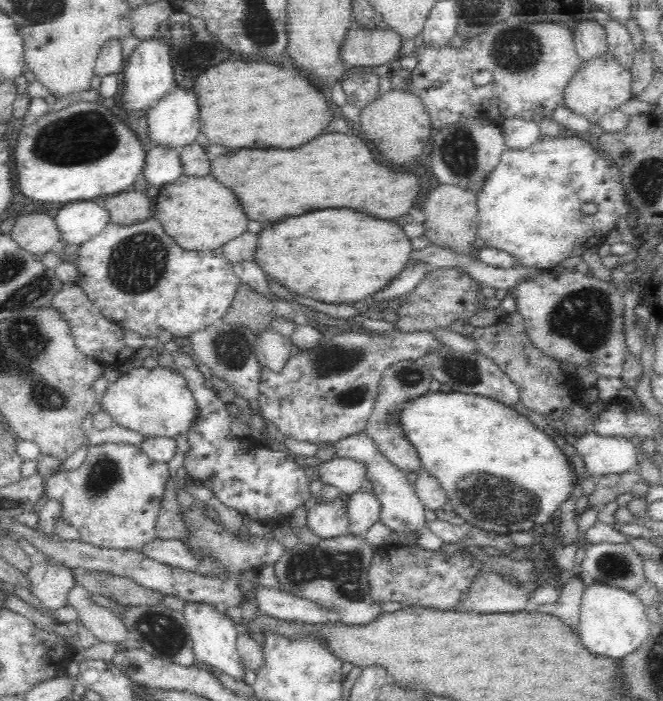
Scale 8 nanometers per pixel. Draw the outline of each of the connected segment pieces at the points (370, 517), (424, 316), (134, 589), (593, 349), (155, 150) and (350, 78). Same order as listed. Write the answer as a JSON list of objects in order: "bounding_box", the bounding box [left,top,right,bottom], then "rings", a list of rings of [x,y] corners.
[{"bounding_box":[348,490,381,537],"rings":[[[361,490],[349,496],[348,532],[364,537],[368,529],[379,521],[381,503],[370,490]]]},{"bounding_box":[394,268,480,331],"rings":[[[436,268],[420,280],[420,284],[406,295],[404,304],[396,308],[398,320],[394,323],[400,331],[430,331],[437,328],[450,330],[467,322],[480,312],[477,301],[477,284],[467,272],[456,268]]]},{"bounding_box":[73,570,164,606],"rings":[[[73,570],[75,583],[78,583],[90,591],[96,598],[114,597],[120,606],[154,606],[162,602],[164,594],[144,588],[130,578],[106,574],[104,572],[89,572],[88,570]]]},{"bounding_box":[508,267,629,378],"rings":[[[554,267],[542,276],[522,280],[508,290],[523,316],[532,344],[553,359],[589,366],[599,377],[618,378],[629,349],[624,340],[624,298],[614,284],[584,271]]]},{"bounding_box":[142,145,183,188],"rings":[[[154,145],[146,154],[146,164],[142,168],[147,187],[161,188],[183,175],[180,153],[174,147]]]},{"bounding_box":[342,68,380,108],"rings":[[[348,68],[342,78],[347,103],[364,108],[379,98],[380,77],[367,68]]]}]

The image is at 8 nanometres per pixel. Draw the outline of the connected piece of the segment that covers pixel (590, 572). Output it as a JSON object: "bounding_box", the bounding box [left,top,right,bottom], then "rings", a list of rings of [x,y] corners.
{"bounding_box":[581,542,646,593],"rings":[[[628,542],[590,545],[581,566],[581,577],[587,583],[606,584],[634,593],[646,582],[642,557]]]}

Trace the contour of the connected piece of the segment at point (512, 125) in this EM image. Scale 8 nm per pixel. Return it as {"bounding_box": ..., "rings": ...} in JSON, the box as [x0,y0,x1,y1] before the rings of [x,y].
{"bounding_box":[501,117,540,149],"rings":[[[510,117],[503,120],[501,129],[504,135],[504,144],[508,149],[523,149],[535,143],[540,134],[539,124],[536,121],[522,117]]]}

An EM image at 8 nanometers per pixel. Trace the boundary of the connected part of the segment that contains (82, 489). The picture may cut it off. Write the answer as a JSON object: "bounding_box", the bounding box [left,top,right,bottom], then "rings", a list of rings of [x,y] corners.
{"bounding_box":[45,443,171,551],"rings":[[[106,443],[89,446],[83,464],[76,470],[62,469],[48,478],[45,486],[46,497],[61,503],[61,518],[68,521],[78,533],[82,542],[107,549],[139,551],[144,543],[156,537],[156,517],[161,510],[164,490],[171,475],[164,462],[152,461],[138,445]]]}

